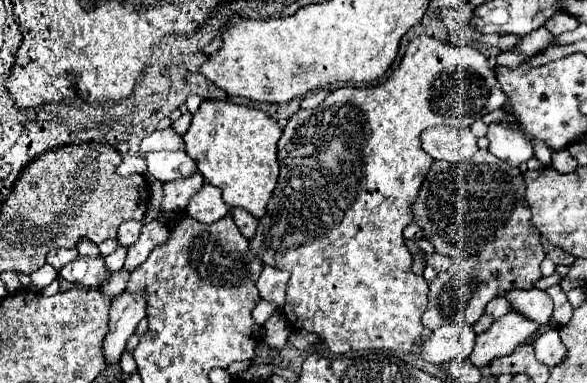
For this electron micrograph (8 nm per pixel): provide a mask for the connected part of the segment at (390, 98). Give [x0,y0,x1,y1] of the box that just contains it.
[250,35,506,353]

